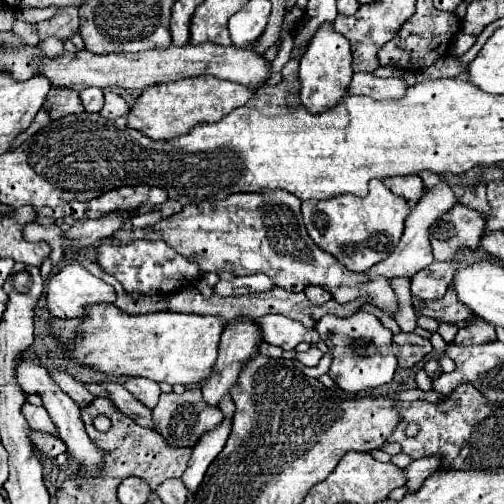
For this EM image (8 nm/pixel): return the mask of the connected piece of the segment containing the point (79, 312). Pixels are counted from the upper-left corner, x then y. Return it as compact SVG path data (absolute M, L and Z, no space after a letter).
M80 263L64 265L46 285L46 305L54 317L82 317L86 307L114 303L114 287L94 277Z

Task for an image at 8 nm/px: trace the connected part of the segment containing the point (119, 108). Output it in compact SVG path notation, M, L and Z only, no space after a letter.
M106 93L106 103L104 103L100 115L108 117L108 119L116 119L116 117L122 117L126 113L128 113L128 105L122 99L122 95L118 95L118 93Z

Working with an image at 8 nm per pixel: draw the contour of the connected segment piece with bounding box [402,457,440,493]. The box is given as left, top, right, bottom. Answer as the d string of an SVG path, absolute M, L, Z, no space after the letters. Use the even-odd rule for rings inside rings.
M438 457L416 459L406 469L402 469L402 473L406 477L406 489L408 489L408 493L414 493L416 489L420 489L420 485L424 483L424 479L428 479L432 475L432 471L436 471L436 469L440 469L440 459Z

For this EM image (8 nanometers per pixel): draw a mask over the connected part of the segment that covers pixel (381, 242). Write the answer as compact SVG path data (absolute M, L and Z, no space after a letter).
M380 179L370 181L370 191L366 197L338 195L328 201L302 201L304 225L312 241L320 249L332 253L350 271L366 271L378 261L386 259L402 237L404 219L408 213L408 201L394 195Z

